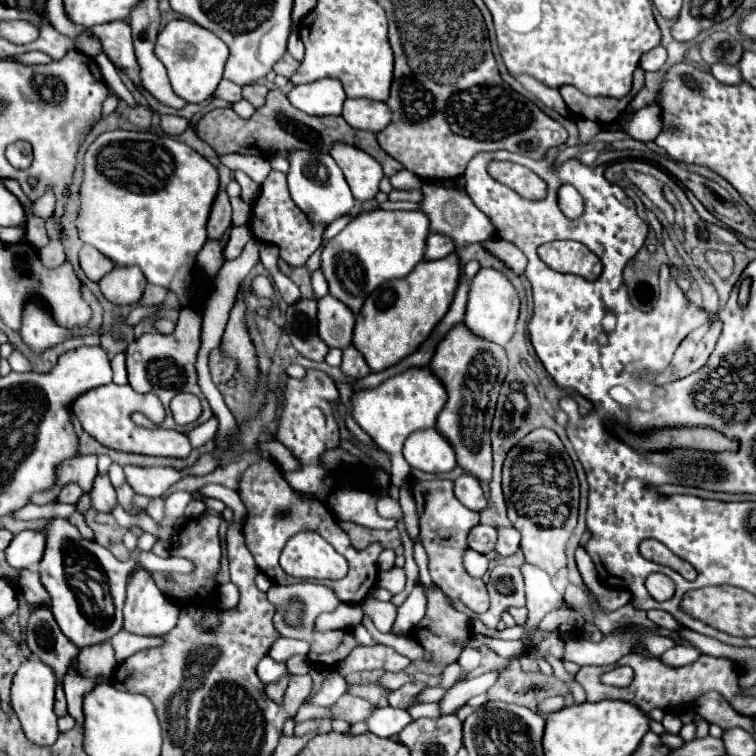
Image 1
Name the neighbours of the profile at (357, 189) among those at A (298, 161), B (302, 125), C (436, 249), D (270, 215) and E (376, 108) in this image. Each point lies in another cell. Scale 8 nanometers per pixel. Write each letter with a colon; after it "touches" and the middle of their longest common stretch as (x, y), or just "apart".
A: touches (343, 175)
B: touches (362, 150)
C: apart
D: apart
E: apart

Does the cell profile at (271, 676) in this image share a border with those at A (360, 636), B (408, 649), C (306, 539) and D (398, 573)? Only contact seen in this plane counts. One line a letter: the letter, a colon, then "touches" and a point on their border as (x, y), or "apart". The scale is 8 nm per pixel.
A: apart
B: apart
C: apart
D: apart

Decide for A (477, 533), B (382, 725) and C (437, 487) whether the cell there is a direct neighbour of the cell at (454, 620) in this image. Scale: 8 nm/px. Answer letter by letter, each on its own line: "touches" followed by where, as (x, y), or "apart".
A: apart
B: apart
C: touches (443, 592)

